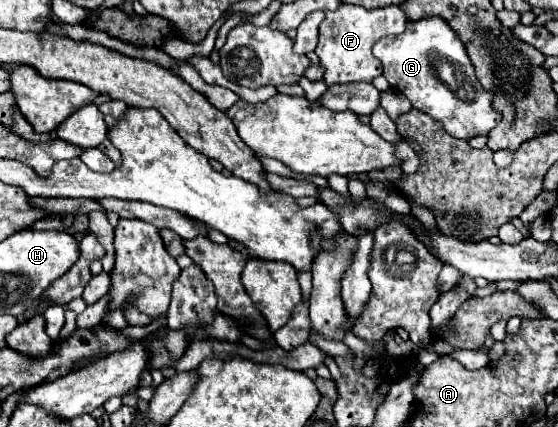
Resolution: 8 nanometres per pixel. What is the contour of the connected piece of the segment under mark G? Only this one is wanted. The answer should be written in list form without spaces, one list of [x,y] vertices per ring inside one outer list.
[[[442,18],[406,22],[406,30],[400,36],[381,38],[372,52],[384,64],[384,76],[390,86],[398,88],[416,110],[440,122],[450,136],[470,140],[488,134],[498,124],[500,114],[490,106],[492,92],[484,92],[476,82],[462,42]]]

